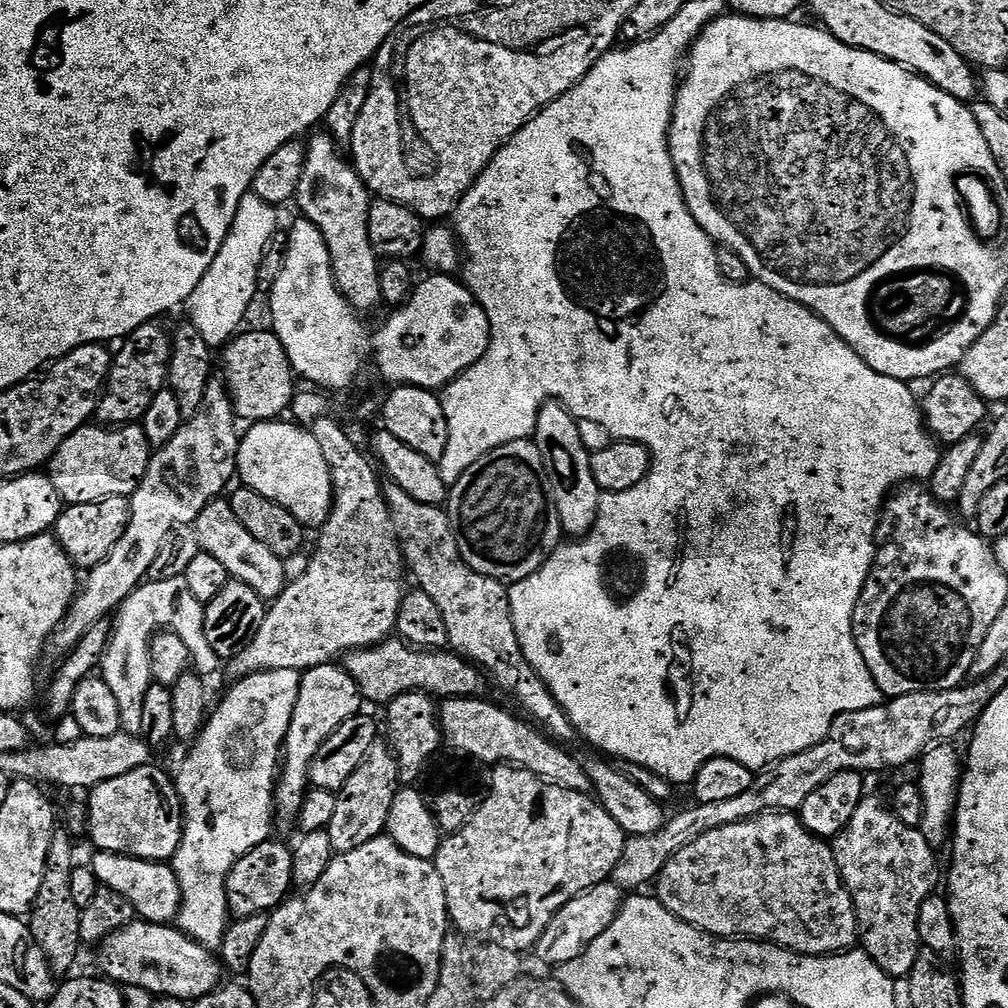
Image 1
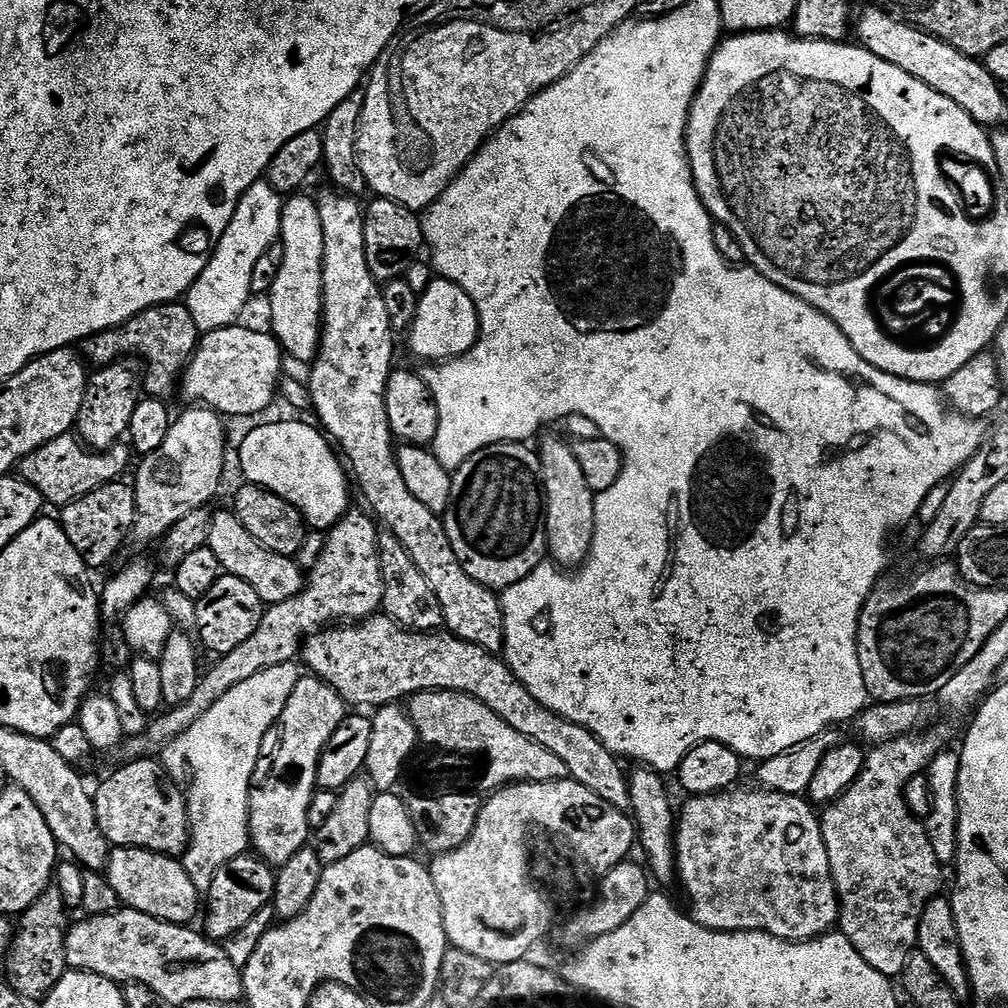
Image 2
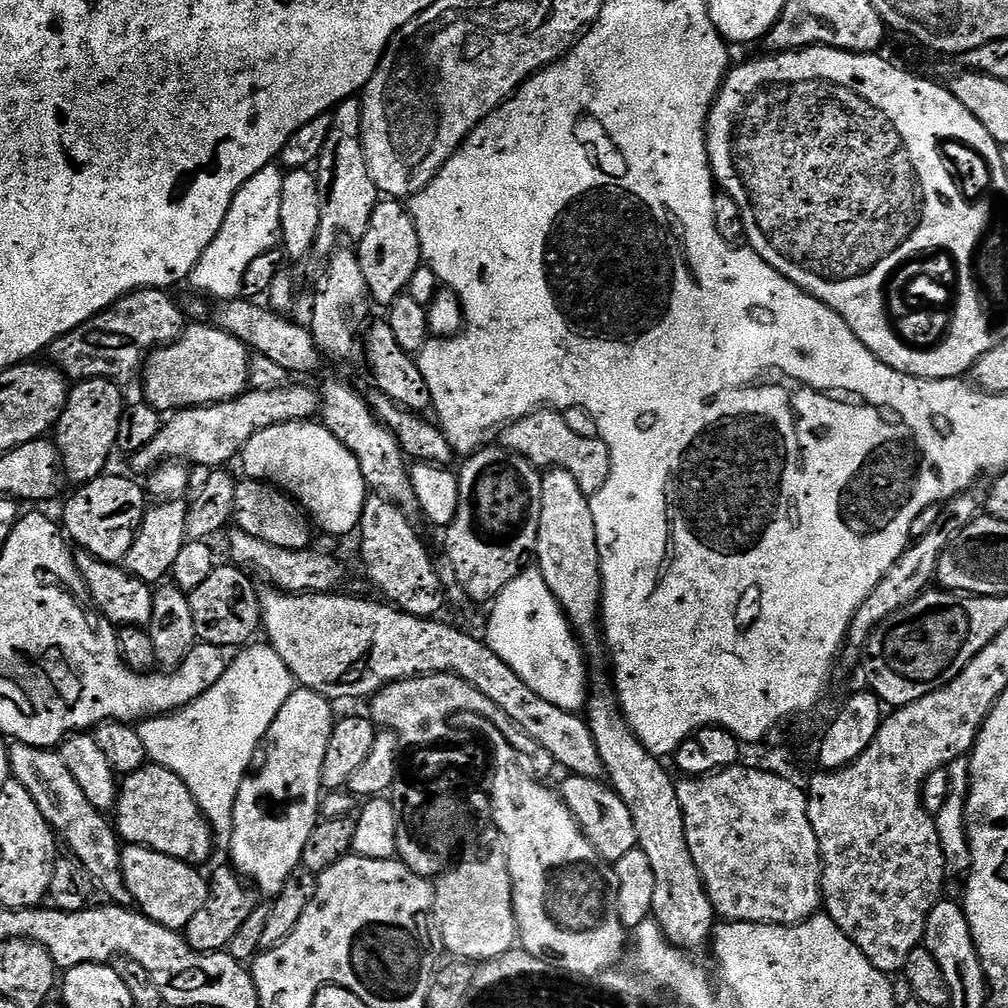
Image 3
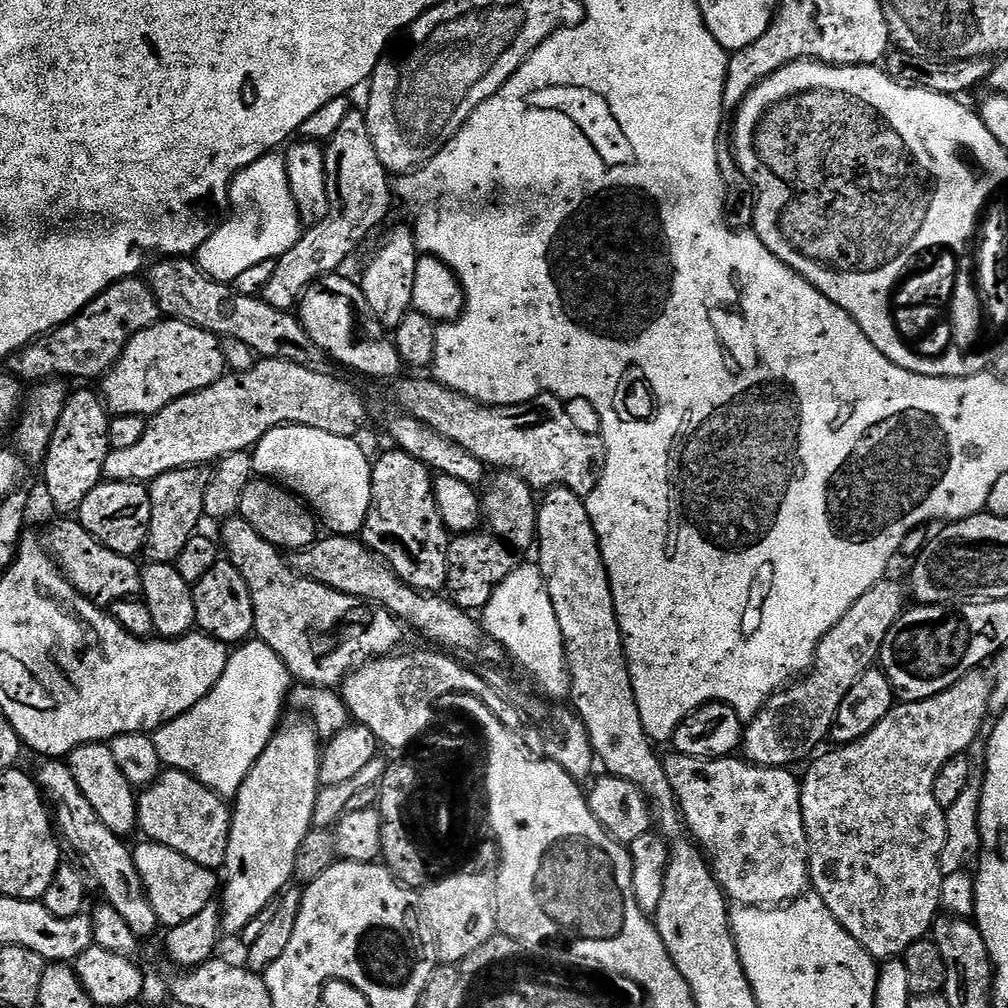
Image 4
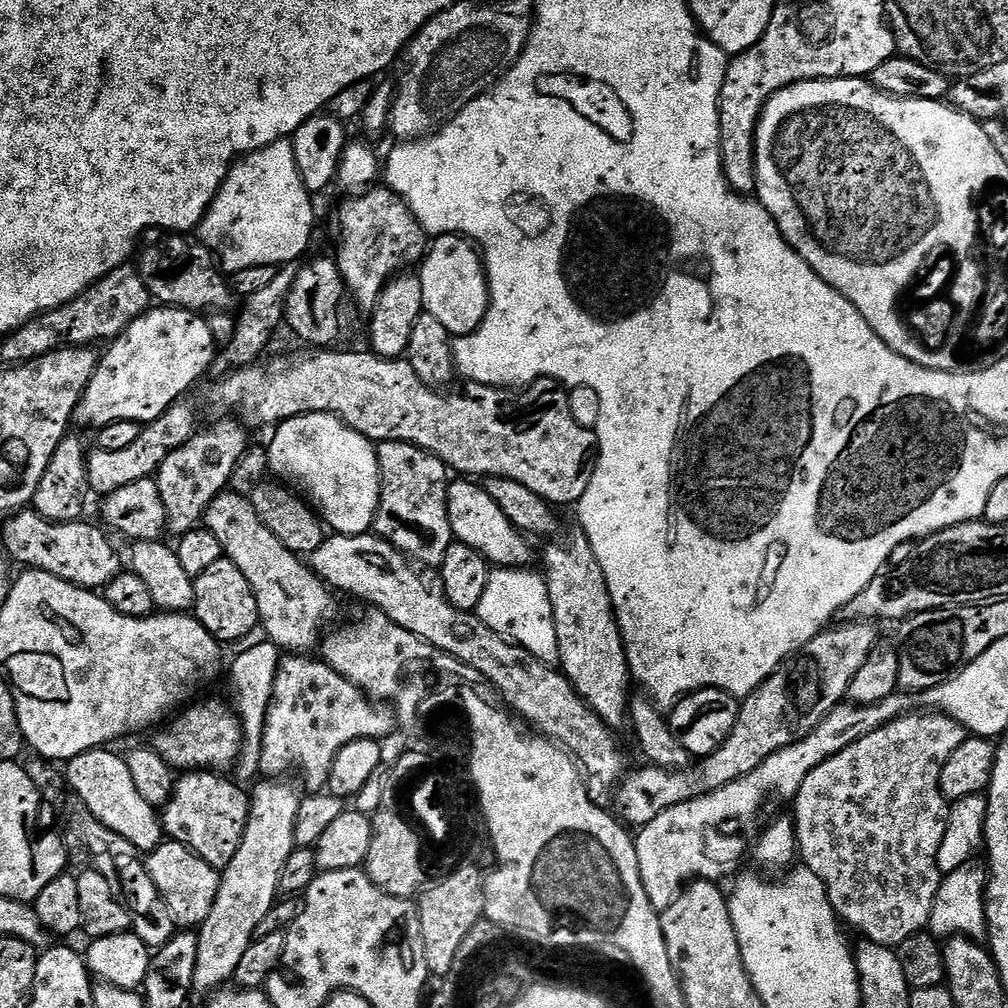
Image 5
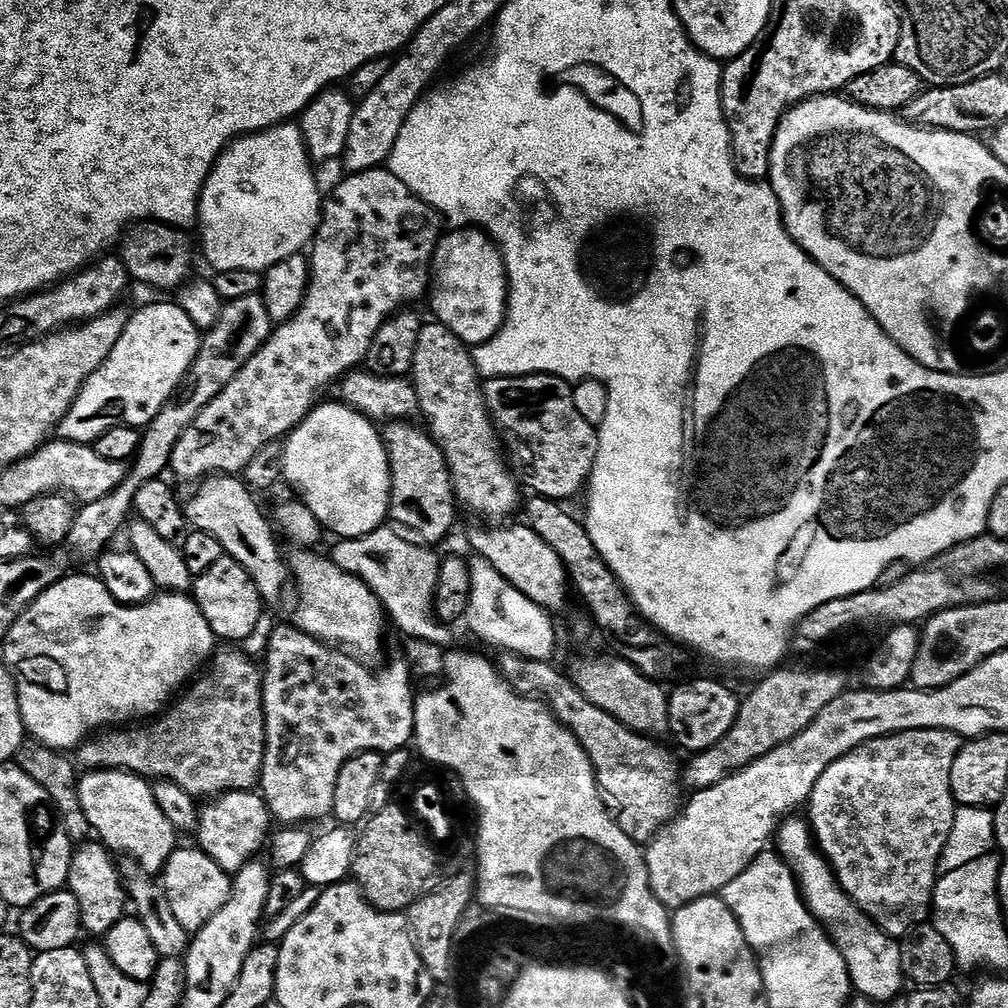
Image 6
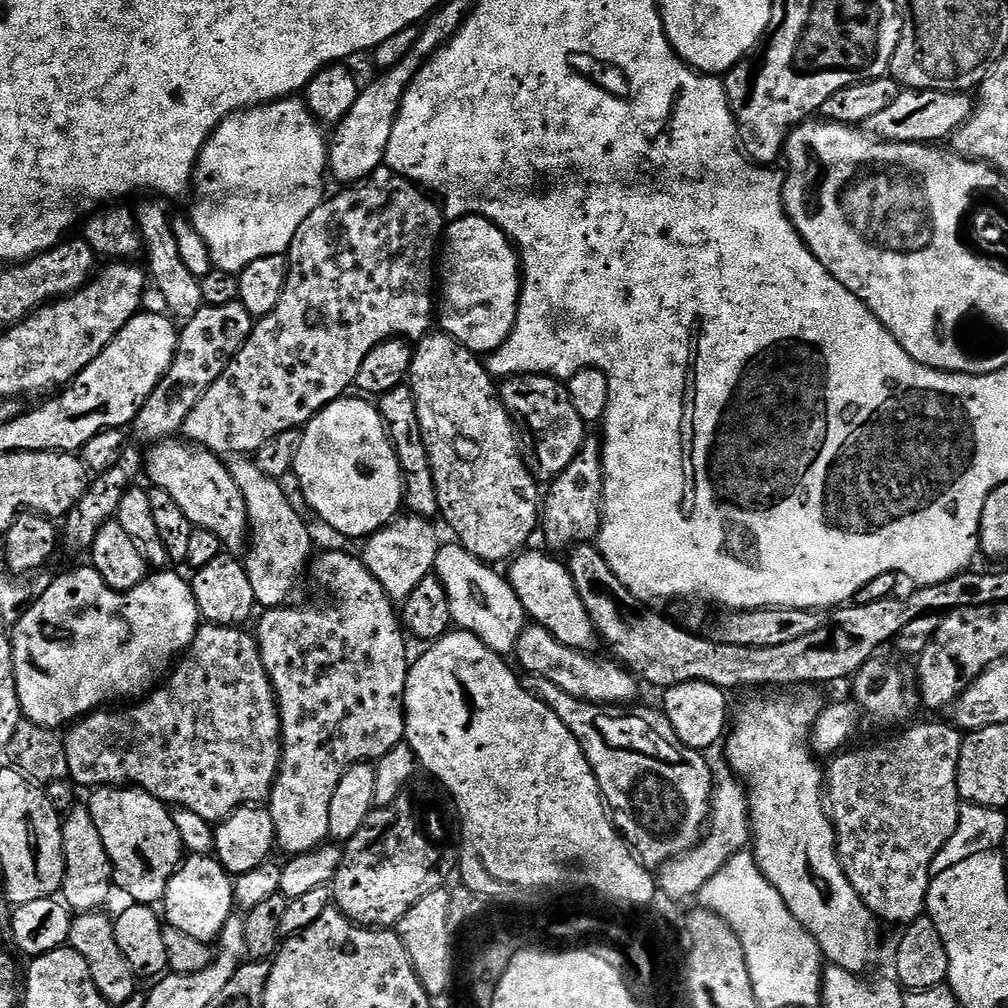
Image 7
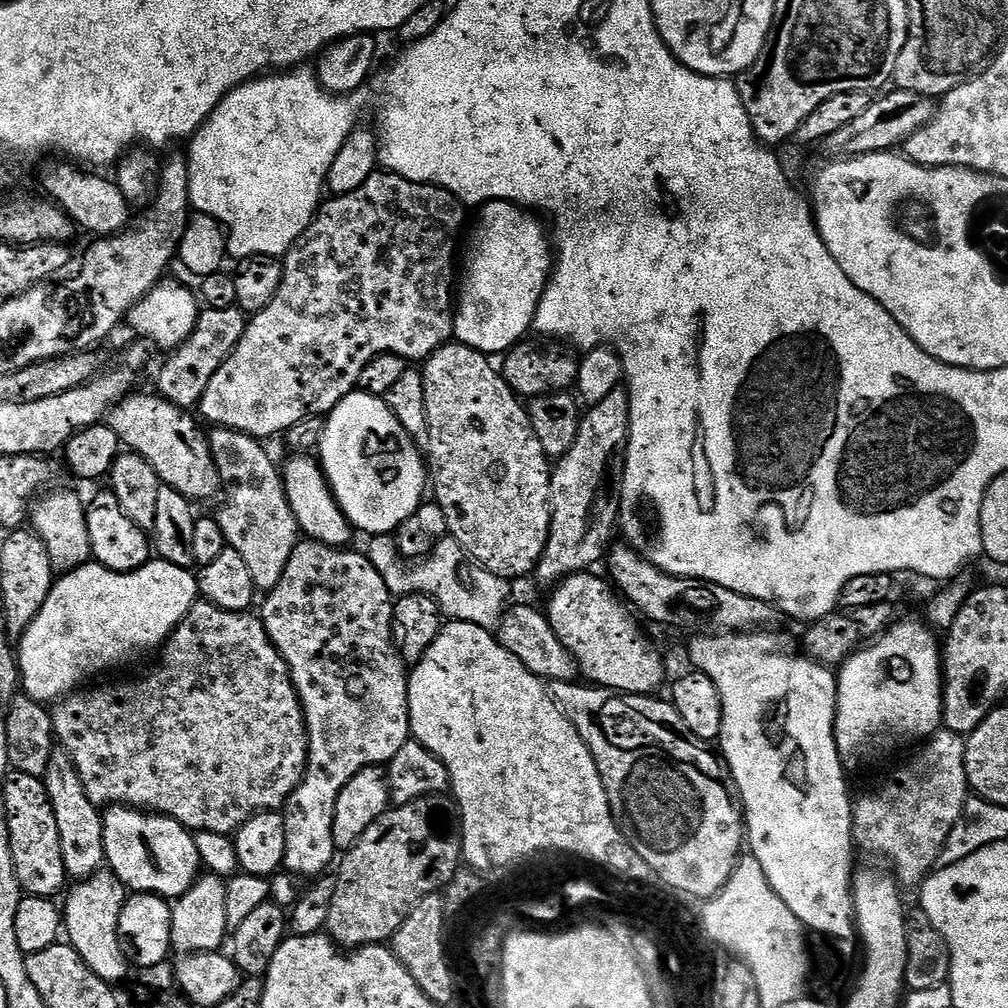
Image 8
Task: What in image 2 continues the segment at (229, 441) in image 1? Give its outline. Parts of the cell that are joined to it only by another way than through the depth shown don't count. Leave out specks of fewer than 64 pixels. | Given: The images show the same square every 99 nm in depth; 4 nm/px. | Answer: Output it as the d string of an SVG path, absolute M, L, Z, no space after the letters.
M188 406L181 416L177 415L170 426L170 434L166 434L166 442L162 442L162 446L158 446L158 450L154 450L154 454L143 457L139 461L140 469L136 472L136 480L134 479L134 487L136 489L136 526L134 529L135 539L159 541L174 526L174 522L178 522L182 518L186 518L186 514L190 514L194 510L211 505L211 500L215 498L216 491L220 488L220 479L224 476L224 424L220 413L215 412L213 408L205 408L203 406Z

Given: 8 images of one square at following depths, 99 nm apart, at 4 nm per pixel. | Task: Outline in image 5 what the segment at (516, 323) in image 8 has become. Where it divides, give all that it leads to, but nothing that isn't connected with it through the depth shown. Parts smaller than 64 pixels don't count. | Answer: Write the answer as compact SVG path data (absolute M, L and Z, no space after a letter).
M438 236L431 241L430 247L422 257L418 268L418 275L422 282L422 298L424 311L427 315L438 318L442 326L453 336L469 336L484 320L488 313L488 275L484 272L484 261L477 249L471 243L456 236Z

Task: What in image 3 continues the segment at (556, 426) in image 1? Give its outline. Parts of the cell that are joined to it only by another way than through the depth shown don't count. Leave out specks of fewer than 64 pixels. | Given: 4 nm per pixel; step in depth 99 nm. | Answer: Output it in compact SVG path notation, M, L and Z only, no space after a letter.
M550 468L543 473L542 522L538 522L538 542L534 553L540 563L540 576L564 612L581 645L585 649L601 647L602 601L604 583L598 554L598 530L592 513L592 501L582 486L574 482L574 474L561 468Z

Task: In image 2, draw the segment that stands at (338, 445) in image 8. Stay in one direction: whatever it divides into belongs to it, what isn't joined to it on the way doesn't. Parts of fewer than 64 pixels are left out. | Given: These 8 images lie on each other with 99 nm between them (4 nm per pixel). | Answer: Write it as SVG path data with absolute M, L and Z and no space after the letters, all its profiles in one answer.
M280 420L254 429L240 444L240 468L247 483L278 494L303 514L309 529L327 533L350 511L350 476L329 437L312 424Z

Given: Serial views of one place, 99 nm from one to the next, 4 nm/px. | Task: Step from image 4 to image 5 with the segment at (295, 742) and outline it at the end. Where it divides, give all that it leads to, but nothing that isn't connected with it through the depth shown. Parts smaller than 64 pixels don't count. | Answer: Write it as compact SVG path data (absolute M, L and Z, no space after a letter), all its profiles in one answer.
M264 778L256 789L251 789L248 806L248 825L242 834L242 842L238 846L234 858L222 869L218 898L210 910L204 924L199 925L196 941L198 942L198 962L196 963L195 987L211 993L217 986L224 986L235 977L238 962L242 962L242 954L252 945L258 922L270 914L270 910L281 895L280 879L282 866L286 866L286 858L296 847L294 842L294 826L298 818L298 806L301 797L288 784L280 784L279 779Z

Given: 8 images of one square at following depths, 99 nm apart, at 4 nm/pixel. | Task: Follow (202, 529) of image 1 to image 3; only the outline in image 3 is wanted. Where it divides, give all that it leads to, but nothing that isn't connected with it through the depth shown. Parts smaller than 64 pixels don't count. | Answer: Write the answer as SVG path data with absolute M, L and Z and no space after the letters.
M239 530L229 531L227 536L228 552L232 555L231 563L245 570L251 570L253 573L261 572L268 579L265 581L271 587L279 588L282 592L297 594L306 592L331 593L333 590L339 589L336 587L344 580L344 568L336 561L335 555L327 556L308 548L303 548L297 552L282 550L282 546L270 546L270 542L262 542L262 538L254 538Z

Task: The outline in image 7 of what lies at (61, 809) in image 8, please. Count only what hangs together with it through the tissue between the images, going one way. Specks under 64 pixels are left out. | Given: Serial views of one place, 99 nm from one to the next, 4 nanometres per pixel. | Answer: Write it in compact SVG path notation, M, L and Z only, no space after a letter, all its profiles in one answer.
M76 806L63 817L62 850L64 851L64 886L62 899L73 913L94 912L105 907L108 895L114 892L112 863L102 846L98 826L90 818L87 807Z

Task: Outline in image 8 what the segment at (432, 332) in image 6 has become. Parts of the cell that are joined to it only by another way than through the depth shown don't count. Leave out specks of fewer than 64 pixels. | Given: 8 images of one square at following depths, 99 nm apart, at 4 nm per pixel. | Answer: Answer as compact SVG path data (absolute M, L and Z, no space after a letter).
M449 342L423 361L424 385L426 386L426 418L428 419L428 442L426 445L426 466L429 470L430 486L434 490L435 503L443 510L447 522L447 533L451 539L459 543L461 549L477 564L487 569L496 577L513 581L514 577L528 577L535 571L545 544L549 538L550 518L552 517L552 503L550 502L550 482L552 481L552 464L550 457L542 450L542 442L538 442L538 434L534 434L532 420L528 416L528 409L518 399L512 387L504 381L499 371L492 369L492 364L483 352L475 352L470 346L459 342Z

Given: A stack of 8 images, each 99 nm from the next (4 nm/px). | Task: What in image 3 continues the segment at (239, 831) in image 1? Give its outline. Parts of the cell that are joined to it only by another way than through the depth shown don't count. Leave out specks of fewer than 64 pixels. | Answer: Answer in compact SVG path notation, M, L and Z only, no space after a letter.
M264 642L255 644L231 657L226 674L222 674L202 698L178 712L153 716L138 728L149 761L161 764L186 782L190 794L194 794L194 802L198 802L208 819L217 845L231 845L238 790L249 775L251 768L248 767L260 743L261 748L265 743L278 710L282 710L286 698L290 698L297 687L286 662L278 658L273 648Z

